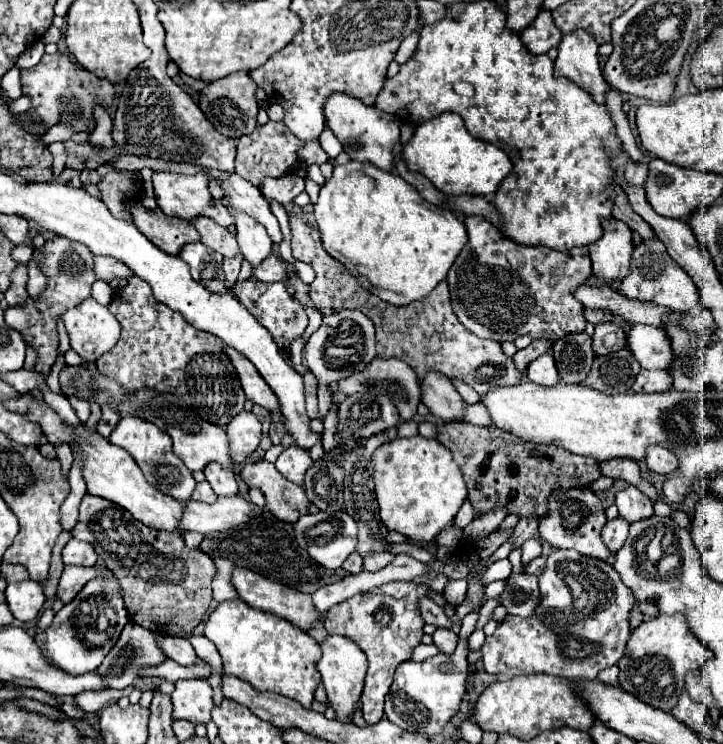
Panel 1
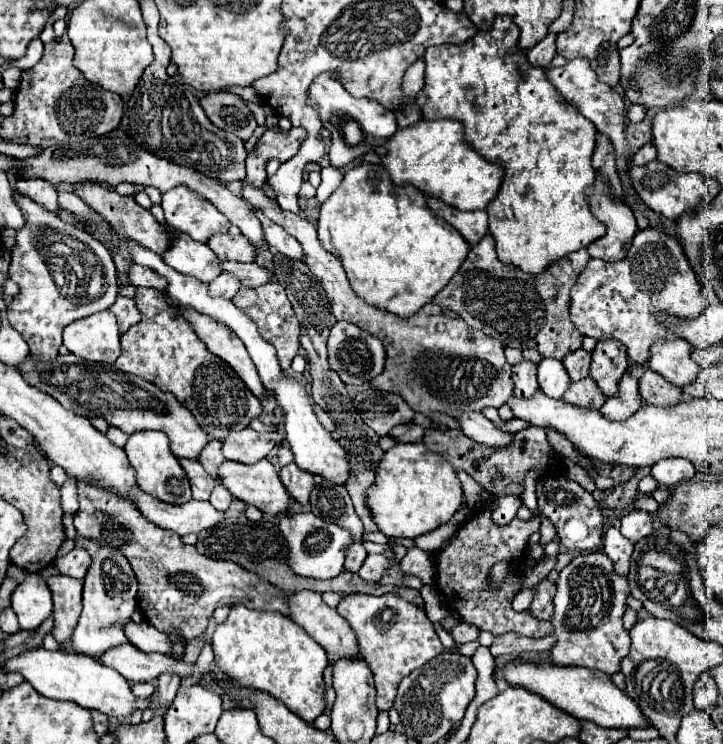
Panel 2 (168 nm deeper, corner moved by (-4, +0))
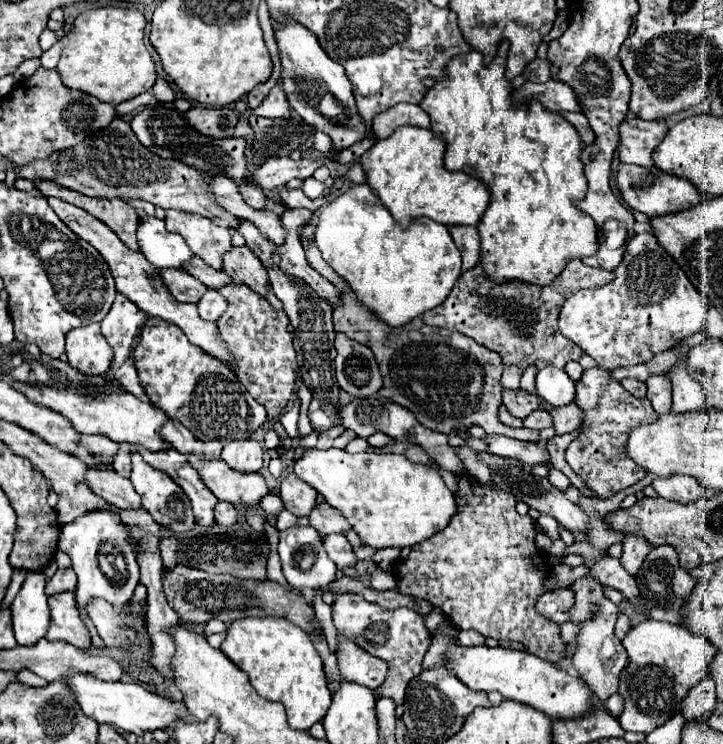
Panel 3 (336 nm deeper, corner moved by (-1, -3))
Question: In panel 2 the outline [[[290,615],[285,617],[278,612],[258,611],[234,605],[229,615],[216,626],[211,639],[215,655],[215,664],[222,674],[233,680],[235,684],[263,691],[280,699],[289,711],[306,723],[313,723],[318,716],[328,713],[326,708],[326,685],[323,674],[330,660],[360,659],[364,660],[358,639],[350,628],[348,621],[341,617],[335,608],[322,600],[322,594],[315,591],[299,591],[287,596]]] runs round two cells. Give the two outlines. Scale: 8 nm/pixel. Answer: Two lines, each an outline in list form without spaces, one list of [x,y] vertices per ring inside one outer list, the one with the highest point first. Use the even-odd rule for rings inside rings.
[[[299,591],[299,593],[287,596],[287,601],[290,609],[289,618],[306,630],[308,636],[312,637],[314,641],[322,645],[330,660],[350,658],[364,660],[358,639],[348,621],[341,617],[335,608],[322,600],[322,594],[315,593],[315,591]]]
[[[234,605],[229,615],[216,626],[211,643],[215,664],[235,684],[263,691],[280,699],[289,711],[306,723],[328,713],[323,674],[330,658],[325,649],[308,636],[292,618],[278,612],[258,611]]]

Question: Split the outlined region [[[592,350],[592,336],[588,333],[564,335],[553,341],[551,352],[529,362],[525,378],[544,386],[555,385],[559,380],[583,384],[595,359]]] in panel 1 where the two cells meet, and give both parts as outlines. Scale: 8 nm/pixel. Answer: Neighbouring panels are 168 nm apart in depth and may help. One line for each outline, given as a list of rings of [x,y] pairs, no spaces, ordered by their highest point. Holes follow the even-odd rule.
[[[585,332],[570,333],[553,341],[551,354],[559,380],[570,384],[583,384],[595,359],[592,350],[592,336]]]
[[[551,352],[540,355],[529,362],[525,370],[525,378],[538,385],[551,386],[559,381],[557,367]]]

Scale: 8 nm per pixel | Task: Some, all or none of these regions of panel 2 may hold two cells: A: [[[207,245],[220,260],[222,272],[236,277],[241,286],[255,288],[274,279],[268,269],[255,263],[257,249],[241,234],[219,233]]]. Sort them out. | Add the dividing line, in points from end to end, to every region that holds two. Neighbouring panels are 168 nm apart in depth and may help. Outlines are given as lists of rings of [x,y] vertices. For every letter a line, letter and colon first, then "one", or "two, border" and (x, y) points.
A: two, border (221, 262), (223, 260), (231, 260), (254, 263)

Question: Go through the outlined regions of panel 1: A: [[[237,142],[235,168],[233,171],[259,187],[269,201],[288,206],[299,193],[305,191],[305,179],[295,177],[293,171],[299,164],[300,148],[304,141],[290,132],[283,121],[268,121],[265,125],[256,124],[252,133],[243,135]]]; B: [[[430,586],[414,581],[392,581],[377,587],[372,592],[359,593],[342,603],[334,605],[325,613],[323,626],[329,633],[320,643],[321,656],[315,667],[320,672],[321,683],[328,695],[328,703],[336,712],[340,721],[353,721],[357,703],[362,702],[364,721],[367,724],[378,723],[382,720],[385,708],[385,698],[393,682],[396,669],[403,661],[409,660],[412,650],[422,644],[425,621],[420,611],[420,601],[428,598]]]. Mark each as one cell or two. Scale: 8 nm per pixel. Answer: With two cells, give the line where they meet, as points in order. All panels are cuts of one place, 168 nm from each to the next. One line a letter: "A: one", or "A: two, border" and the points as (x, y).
A: two, border (292, 173), (287, 173), (277, 178), (269, 177), (259, 188)
B: two, border (329, 634), (335, 633), (349, 636), (365, 654), (366, 671), (360, 700)

